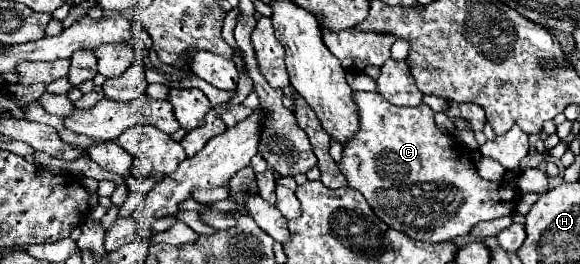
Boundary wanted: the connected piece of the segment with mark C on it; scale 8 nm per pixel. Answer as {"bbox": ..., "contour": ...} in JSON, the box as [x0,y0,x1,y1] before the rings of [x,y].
{"bbox":[338,92,548,242],"contour":[[[354,92],[352,98],[358,106],[360,130],[348,142],[344,142],[344,152],[338,168],[346,176],[348,186],[358,190],[366,198],[366,202],[382,218],[382,222],[408,234],[410,238],[422,242],[454,240],[458,236],[466,236],[470,228],[482,220],[510,216],[516,200],[522,194],[548,192],[548,176],[538,168],[522,170],[518,174],[518,184],[514,186],[508,184],[506,180],[500,180],[500,184],[484,180],[478,174],[466,146],[460,142],[456,144],[452,136],[436,128],[434,110],[430,110],[426,104],[420,104],[416,108],[392,106],[378,92]]]}

